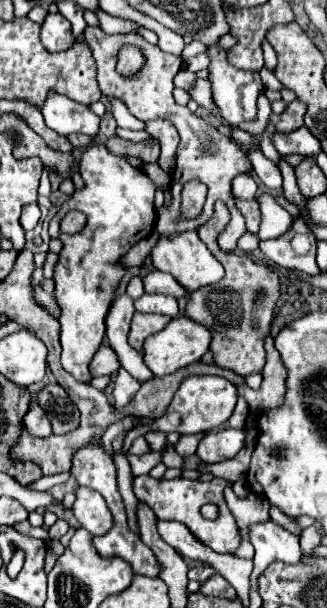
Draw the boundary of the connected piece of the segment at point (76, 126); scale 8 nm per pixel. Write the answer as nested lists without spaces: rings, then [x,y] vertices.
[[[50,92],[48,98],[44,100],[42,114],[46,124],[56,130],[58,134],[98,134],[100,118],[84,104],[78,104],[64,94]]]

